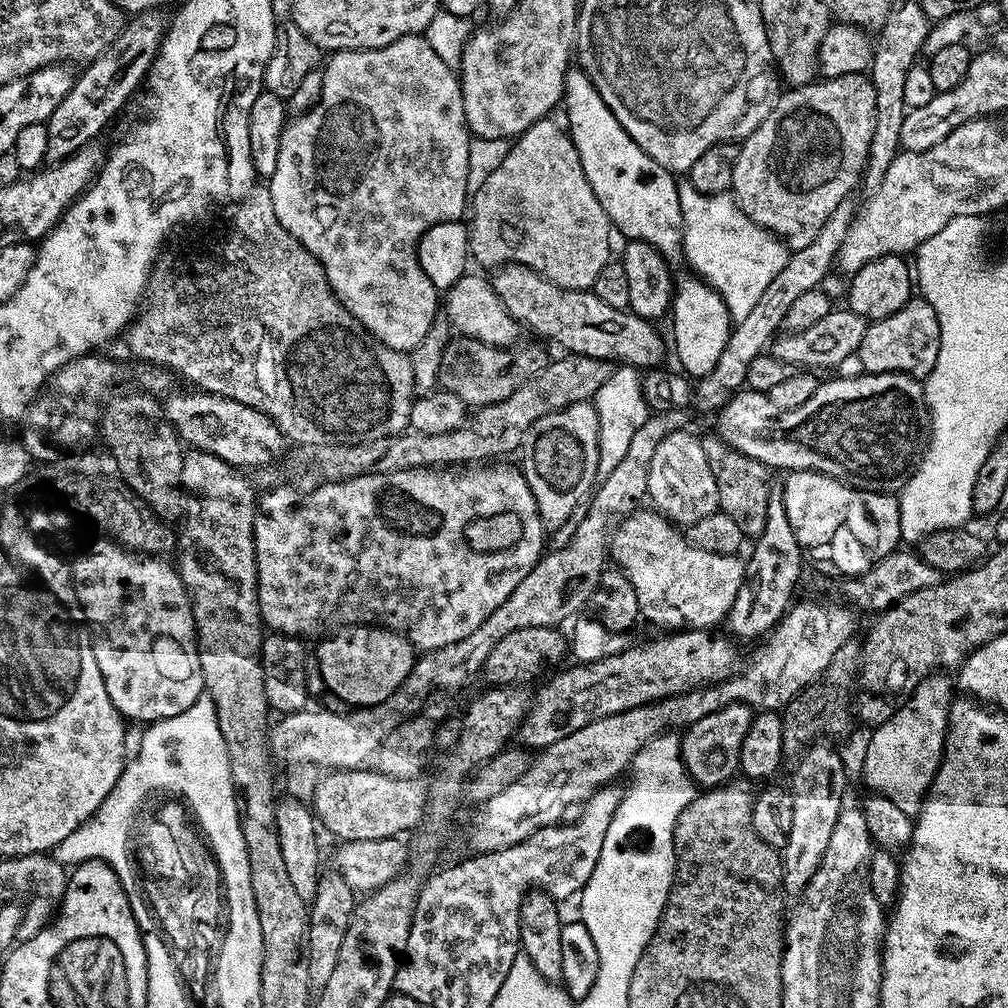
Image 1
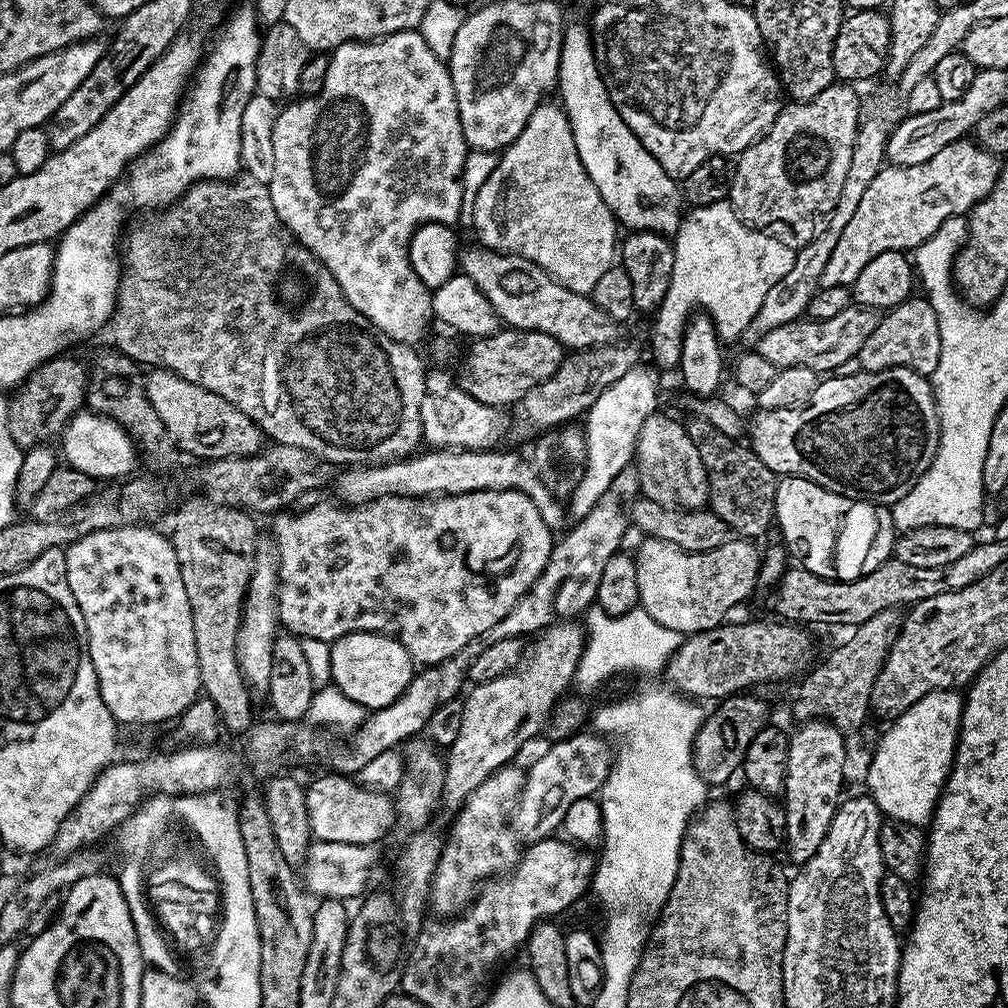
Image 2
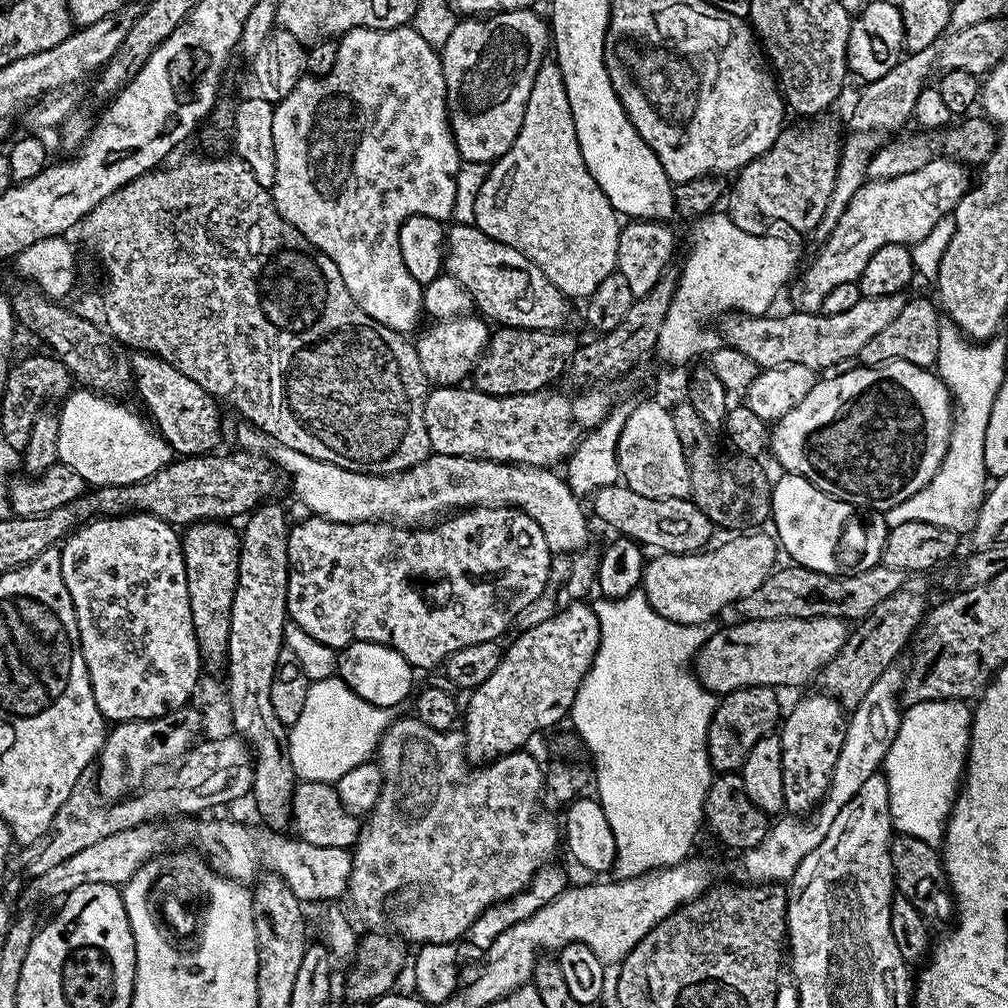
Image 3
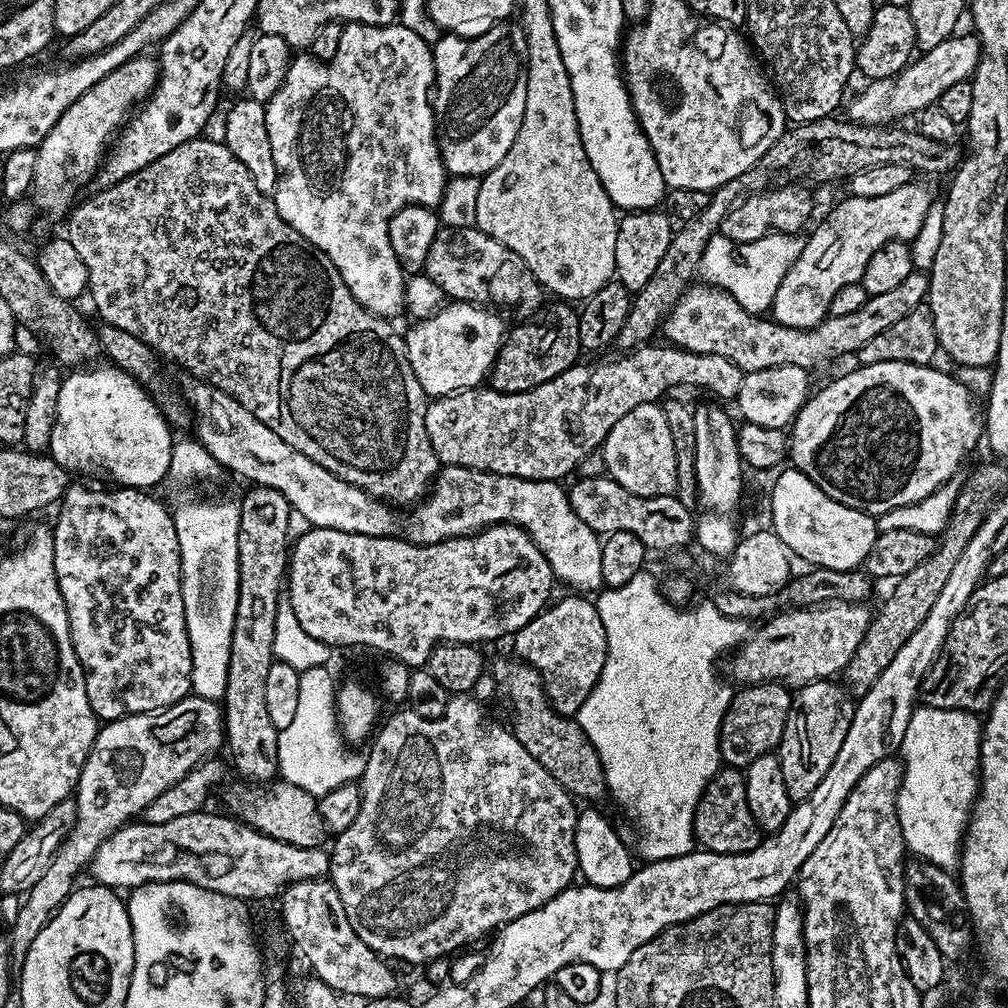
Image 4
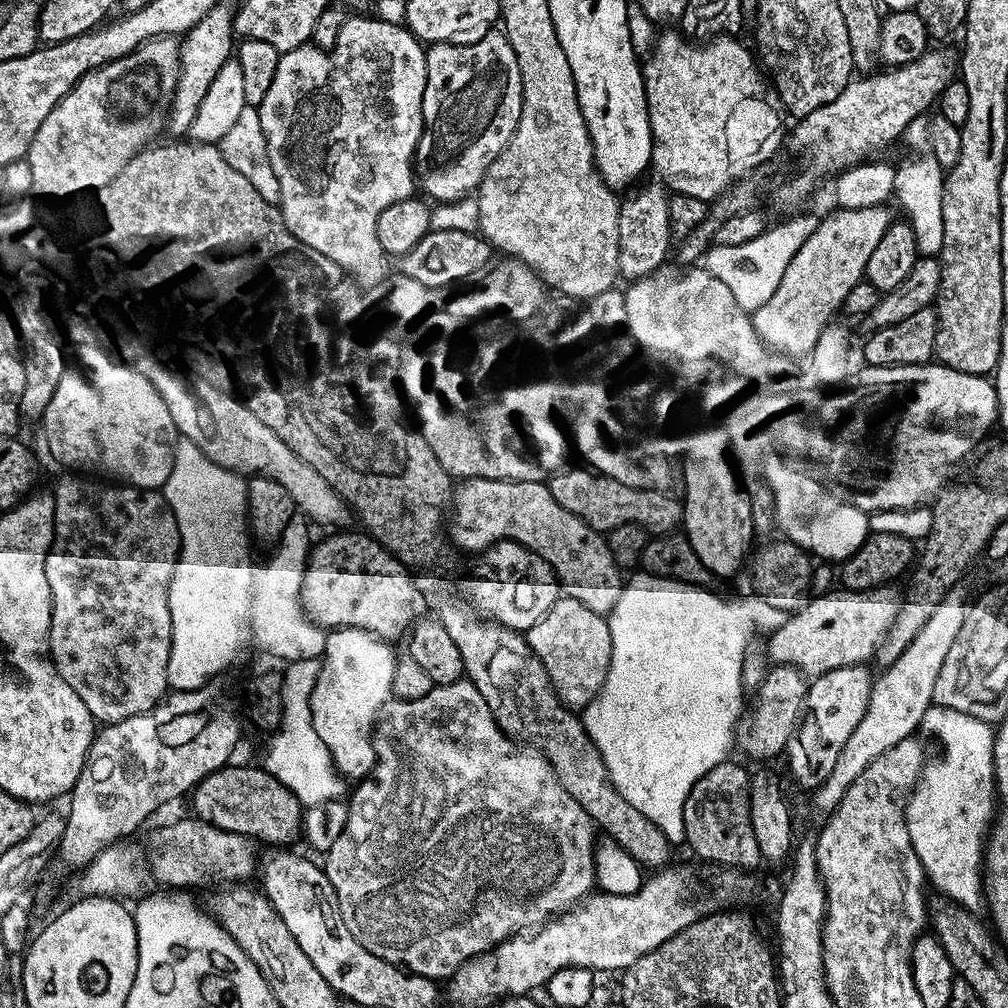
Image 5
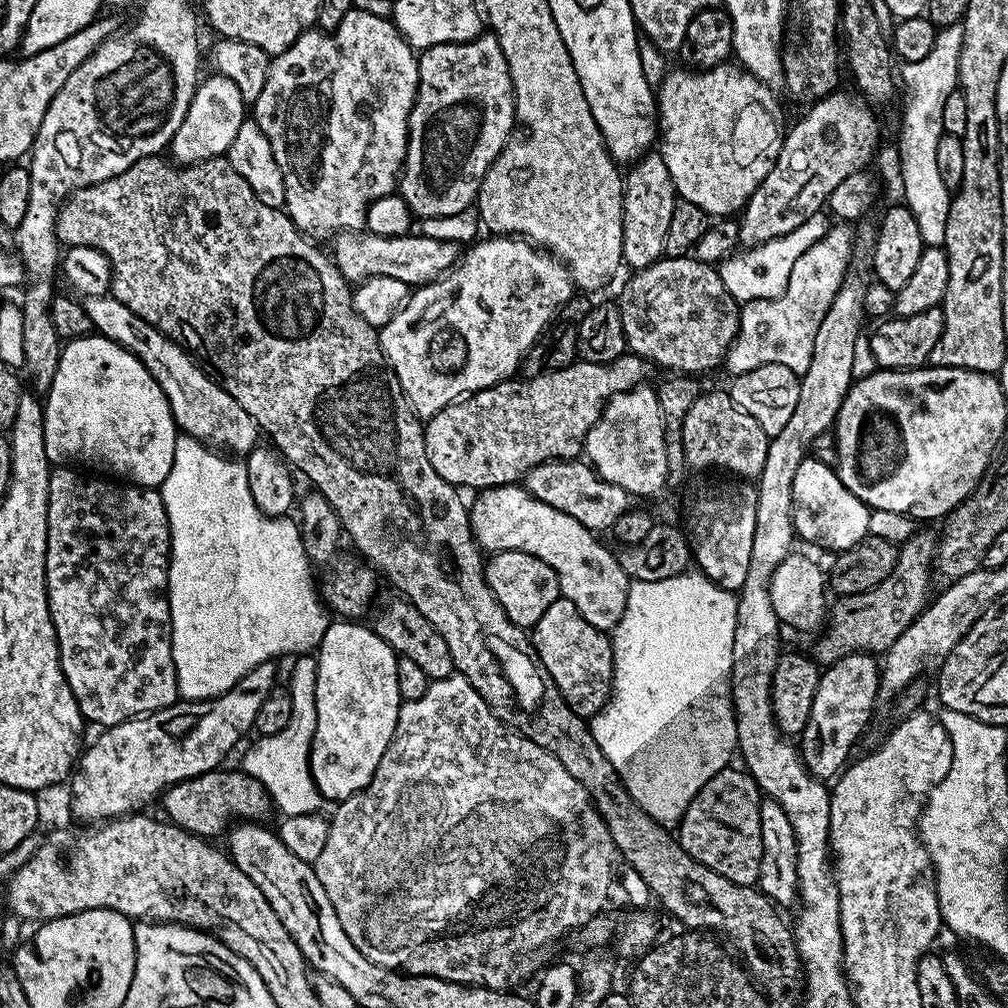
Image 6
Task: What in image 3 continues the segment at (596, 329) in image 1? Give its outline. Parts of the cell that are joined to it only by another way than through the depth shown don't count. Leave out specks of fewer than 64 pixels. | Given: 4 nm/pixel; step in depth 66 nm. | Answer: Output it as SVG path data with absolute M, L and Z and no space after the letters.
M453 223L451 227L446 232L443 271L462 284L489 321L497 320L495 323L505 328L551 332L569 327L573 301L526 254L490 238L475 224Z

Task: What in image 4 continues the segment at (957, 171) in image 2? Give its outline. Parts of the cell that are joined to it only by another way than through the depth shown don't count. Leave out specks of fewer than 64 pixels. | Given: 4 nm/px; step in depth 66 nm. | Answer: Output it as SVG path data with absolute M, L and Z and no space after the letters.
M909 182L898 186L898 190L890 190L888 194L878 194L874 198L862 198L851 194L841 204L836 204L828 212L828 217L817 226L804 241L802 254L798 254L796 261L788 268L786 278L782 278L782 286L778 286L778 294L774 294L770 309L771 319L780 324L794 326L795 328L813 328L821 324L825 316L829 315L832 299L838 290L851 283L861 283L864 279L866 265L875 252L882 250L886 242L903 240L911 242L922 230L922 222L926 222L926 214L933 211L932 192L924 184Z

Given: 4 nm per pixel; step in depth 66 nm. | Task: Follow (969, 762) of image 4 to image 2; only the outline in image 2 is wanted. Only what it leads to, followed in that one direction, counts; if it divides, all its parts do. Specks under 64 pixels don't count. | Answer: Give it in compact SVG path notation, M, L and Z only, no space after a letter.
M943 688L918 698L910 710L889 723L892 725L872 752L866 788L867 795L885 817L915 825L931 821L956 756L956 739L960 737L960 715L963 713L964 696L957 689Z

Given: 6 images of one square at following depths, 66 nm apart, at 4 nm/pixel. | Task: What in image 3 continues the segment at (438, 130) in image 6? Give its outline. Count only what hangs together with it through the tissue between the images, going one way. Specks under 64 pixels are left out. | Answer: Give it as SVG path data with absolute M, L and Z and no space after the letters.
M532 8L493 12L483 18L457 19L444 48L439 49L440 65L444 71L448 95L448 125L460 152L461 161L470 164L487 164L500 159L518 138L522 118L526 114L526 102L530 102L530 90L534 90L534 78L546 63L550 52L550 24Z

